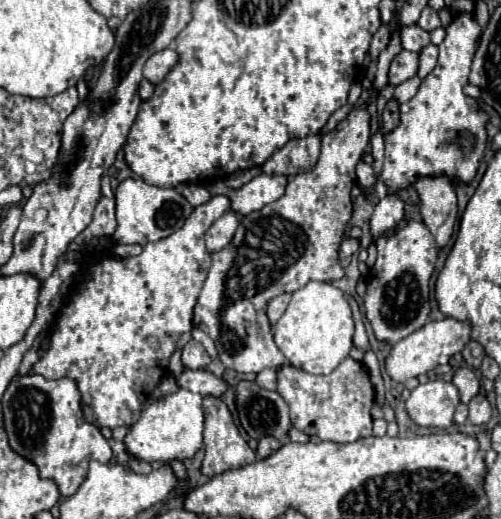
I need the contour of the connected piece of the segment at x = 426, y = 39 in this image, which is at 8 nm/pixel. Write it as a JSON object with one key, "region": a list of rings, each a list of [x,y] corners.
{"region":[[[410,25],[402,29],[402,47],[406,51],[422,51],[422,47],[426,47],[430,43],[430,33],[422,31],[418,25]]]}

